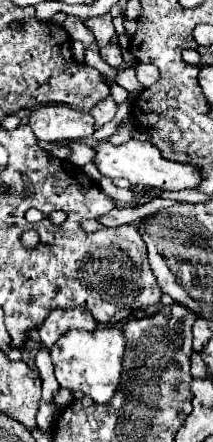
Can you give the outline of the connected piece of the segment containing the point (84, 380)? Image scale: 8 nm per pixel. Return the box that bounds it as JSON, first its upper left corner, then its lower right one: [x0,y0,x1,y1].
[51,326,125,404]

